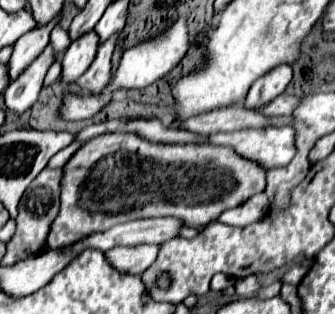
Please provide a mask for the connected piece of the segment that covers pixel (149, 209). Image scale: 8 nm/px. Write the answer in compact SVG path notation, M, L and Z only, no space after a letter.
M104 133L104 135L98 135L98 137L92 137L90 141L86 141L72 157L70 161L62 167L62 193L60 193L60 213L58 217L54 219L52 223L52 229L50 229L50 235L48 235L48 241L46 241L46 247L48 249L54 249L54 247L64 247L64 245L70 245L90 233L96 233L96 231L106 231L118 223L126 223L130 219L144 219L144 217L180 217L180 219L186 219L186 225L192 225L192 227L198 227L198 225L208 225L210 221L214 221L222 211L230 209L230 207L238 207L242 205L246 199L250 199L254 193L260 193L264 191L266 187L266 169L262 169L256 161L250 161L250 159L244 159L240 157L232 147L222 147L222 145L212 145L212 143L204 143L204 145L162 145L162 143L150 143L134 133Z

